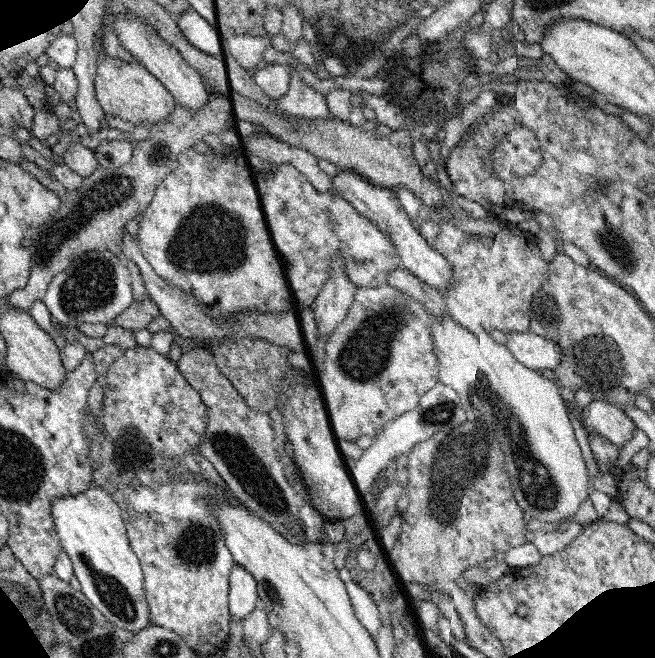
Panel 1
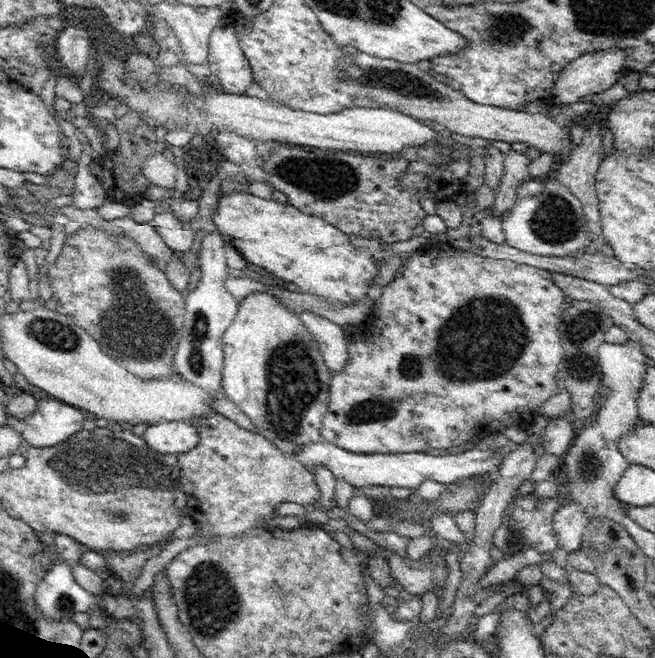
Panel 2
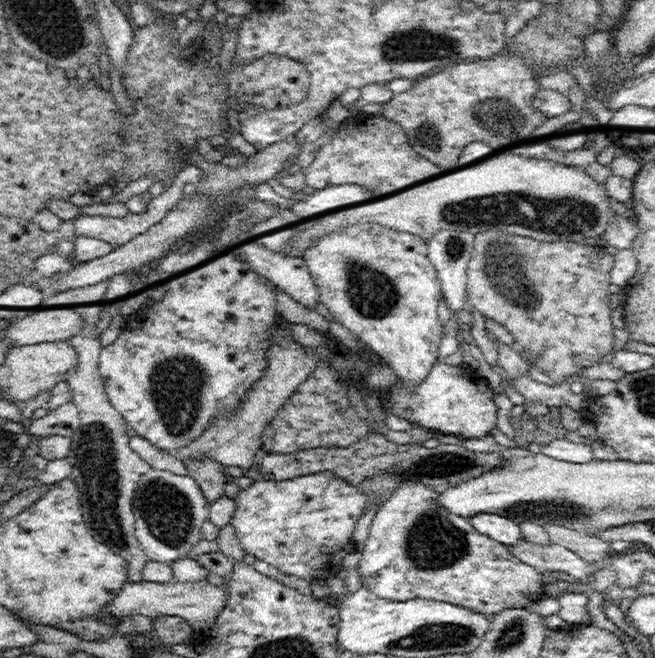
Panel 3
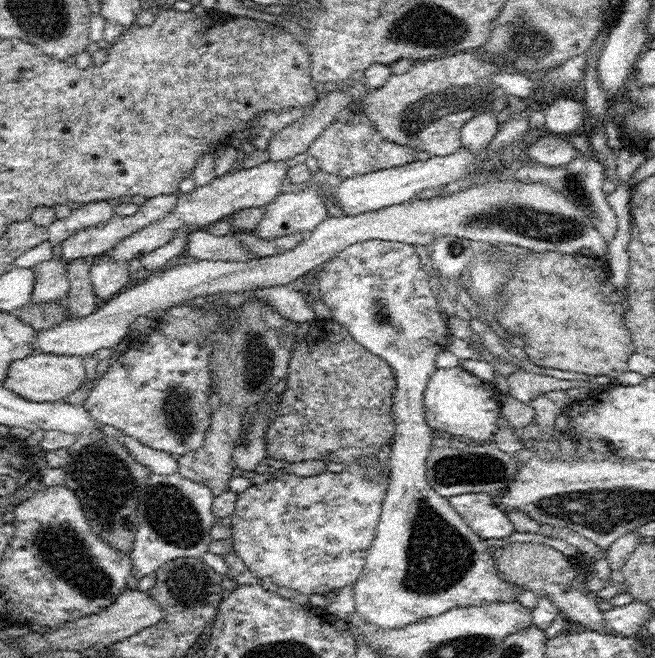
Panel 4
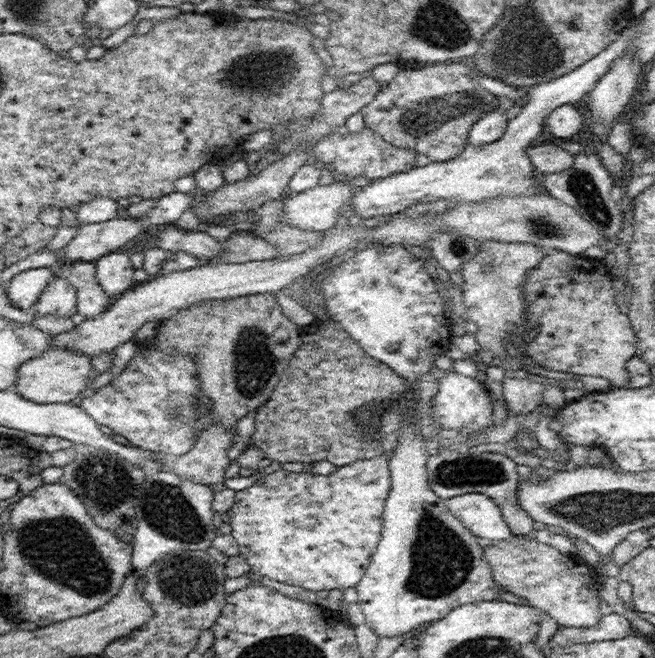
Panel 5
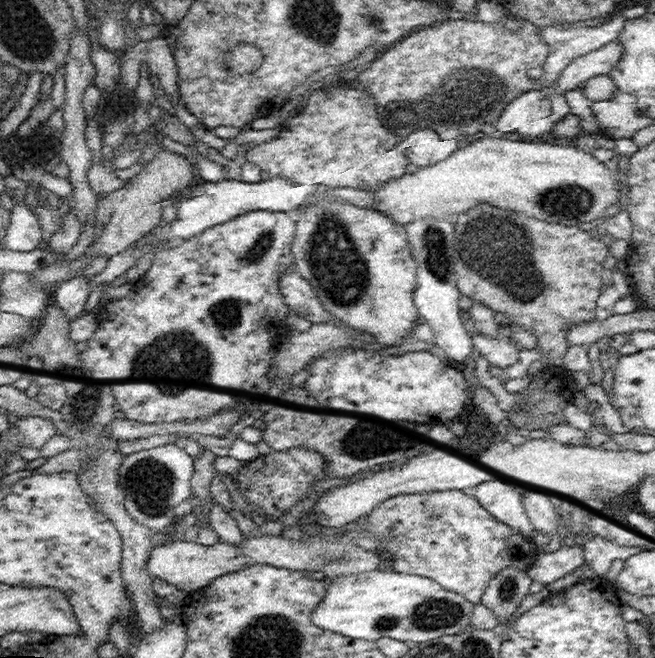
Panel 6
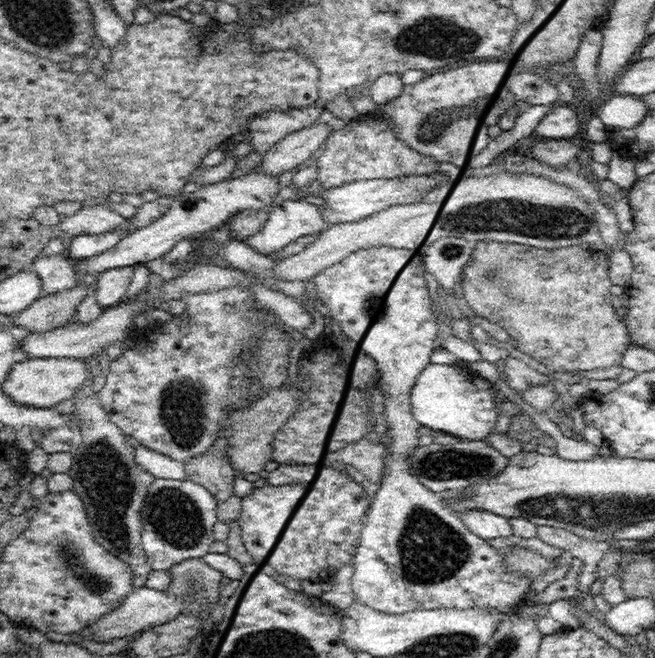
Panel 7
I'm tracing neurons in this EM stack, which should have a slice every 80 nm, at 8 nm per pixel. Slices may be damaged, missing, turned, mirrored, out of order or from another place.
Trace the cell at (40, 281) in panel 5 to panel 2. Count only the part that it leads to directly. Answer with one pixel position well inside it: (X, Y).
(638, 485)

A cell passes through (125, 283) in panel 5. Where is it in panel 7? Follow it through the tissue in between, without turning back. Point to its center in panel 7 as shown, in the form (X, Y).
(112, 286)

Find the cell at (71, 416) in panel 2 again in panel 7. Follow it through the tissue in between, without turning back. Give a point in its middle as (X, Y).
(561, 123)

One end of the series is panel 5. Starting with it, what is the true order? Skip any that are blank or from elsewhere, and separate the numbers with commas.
5, 4, 7, 3, 1, 6, 2

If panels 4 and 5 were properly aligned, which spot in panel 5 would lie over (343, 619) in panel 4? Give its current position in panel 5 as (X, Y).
(346, 614)

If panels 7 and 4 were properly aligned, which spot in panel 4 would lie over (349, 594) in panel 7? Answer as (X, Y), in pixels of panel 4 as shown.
(355, 603)

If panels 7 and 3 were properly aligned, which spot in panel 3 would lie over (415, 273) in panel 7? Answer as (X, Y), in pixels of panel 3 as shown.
(424, 267)

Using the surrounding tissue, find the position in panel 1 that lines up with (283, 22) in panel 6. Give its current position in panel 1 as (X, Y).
(572, 166)

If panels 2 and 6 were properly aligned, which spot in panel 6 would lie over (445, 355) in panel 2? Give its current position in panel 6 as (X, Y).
(200, 338)

